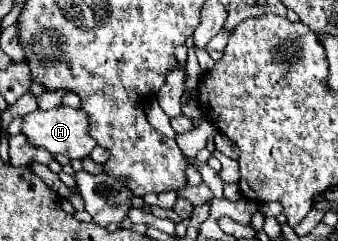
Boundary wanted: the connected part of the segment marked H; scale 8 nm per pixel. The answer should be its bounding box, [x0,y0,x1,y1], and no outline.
[21,107,97,159]

